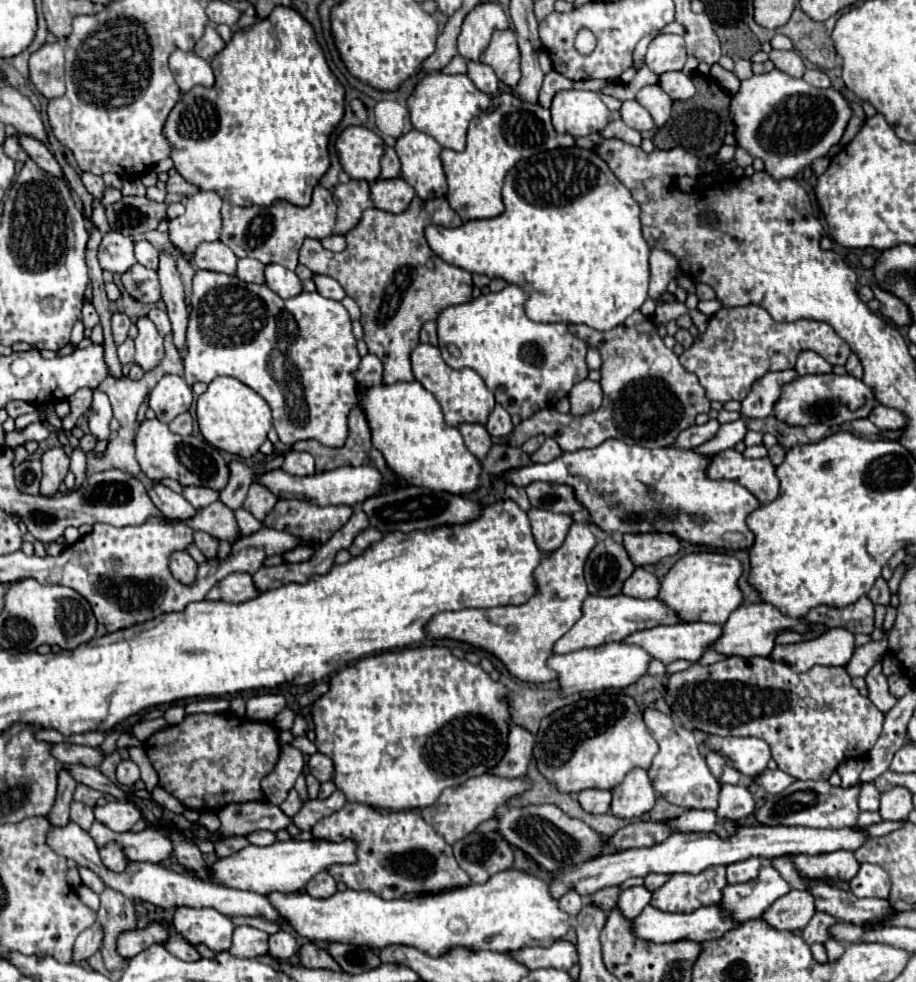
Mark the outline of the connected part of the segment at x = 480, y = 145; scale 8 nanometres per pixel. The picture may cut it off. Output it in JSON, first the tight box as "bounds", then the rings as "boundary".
{"bounds":[443,94,575,222],"boundary":[[[501,94],[493,98],[491,112],[485,112],[473,118],[467,132],[467,148],[465,152],[443,150],[443,170],[447,176],[449,206],[461,216],[463,222],[477,218],[495,218],[505,210],[501,188],[505,174],[523,158],[533,152],[553,150],[553,148],[569,148],[575,144],[575,138],[569,134],[555,134],[549,118],[549,110],[539,104],[521,102],[513,94]]]}

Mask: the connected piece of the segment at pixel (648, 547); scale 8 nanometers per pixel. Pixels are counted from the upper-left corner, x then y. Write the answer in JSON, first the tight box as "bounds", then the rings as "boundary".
{"bounds":[623,532,681,564],"boundary":[[[647,532],[647,534],[625,534],[623,546],[629,550],[629,558],[643,564],[655,564],[665,556],[673,556],[681,550],[681,540],[675,534]]]}

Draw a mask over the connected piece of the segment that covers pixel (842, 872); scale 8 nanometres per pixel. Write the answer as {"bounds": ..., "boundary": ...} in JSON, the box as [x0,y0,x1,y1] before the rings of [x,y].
{"bounds":[793,850,861,880],"boundary":[[[835,850],[827,854],[797,854],[793,856],[793,862],[801,874],[809,874],[809,878],[821,878],[829,874],[829,878],[841,878],[841,880],[851,880],[861,864],[855,858],[855,852],[851,850]]]}

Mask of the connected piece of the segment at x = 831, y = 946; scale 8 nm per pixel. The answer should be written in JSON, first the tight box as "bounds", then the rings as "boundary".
{"bounds":[824,939,846,963],"boundary":[[[828,939],[824,945],[827,952],[828,962],[830,963],[841,957],[846,950],[844,944],[835,939]]]}

